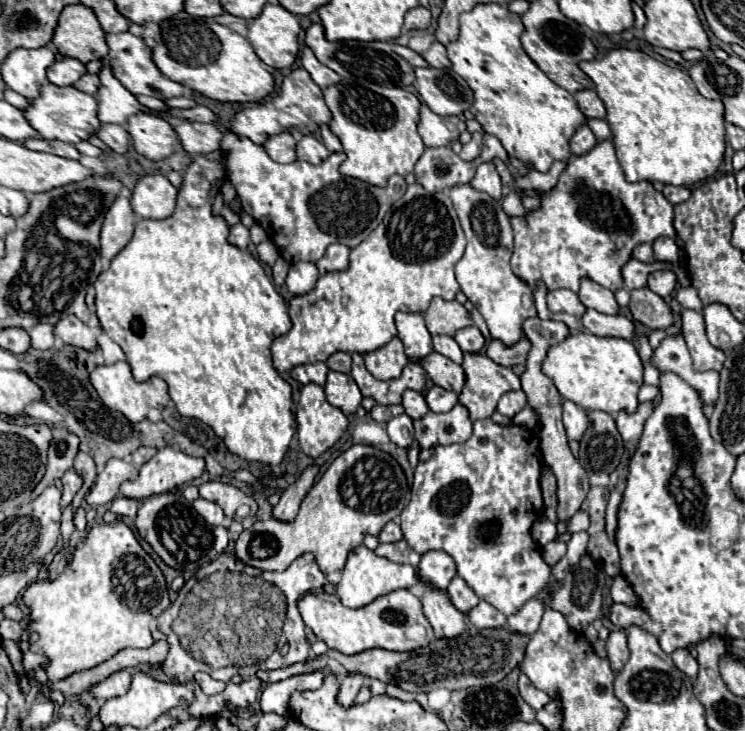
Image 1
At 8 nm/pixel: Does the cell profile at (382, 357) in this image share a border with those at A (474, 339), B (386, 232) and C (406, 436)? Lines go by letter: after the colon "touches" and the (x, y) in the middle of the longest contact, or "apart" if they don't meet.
A: apart
B: touches (378, 347)
C: apart

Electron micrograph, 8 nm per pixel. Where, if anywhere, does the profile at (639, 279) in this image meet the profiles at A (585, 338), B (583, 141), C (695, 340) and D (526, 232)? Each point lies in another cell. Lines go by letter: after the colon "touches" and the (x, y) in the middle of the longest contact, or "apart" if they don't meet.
A: apart
B: apart
C: apart
D: touches (622, 272)

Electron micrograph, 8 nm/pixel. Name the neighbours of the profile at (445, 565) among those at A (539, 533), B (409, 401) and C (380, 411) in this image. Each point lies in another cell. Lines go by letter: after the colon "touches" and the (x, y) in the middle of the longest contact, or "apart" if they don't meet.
A: apart
B: apart
C: apart

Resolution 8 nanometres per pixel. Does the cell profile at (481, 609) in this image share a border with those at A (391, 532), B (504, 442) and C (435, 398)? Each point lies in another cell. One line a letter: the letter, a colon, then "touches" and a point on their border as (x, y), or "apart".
A: apart
B: touches (494, 607)
C: apart

